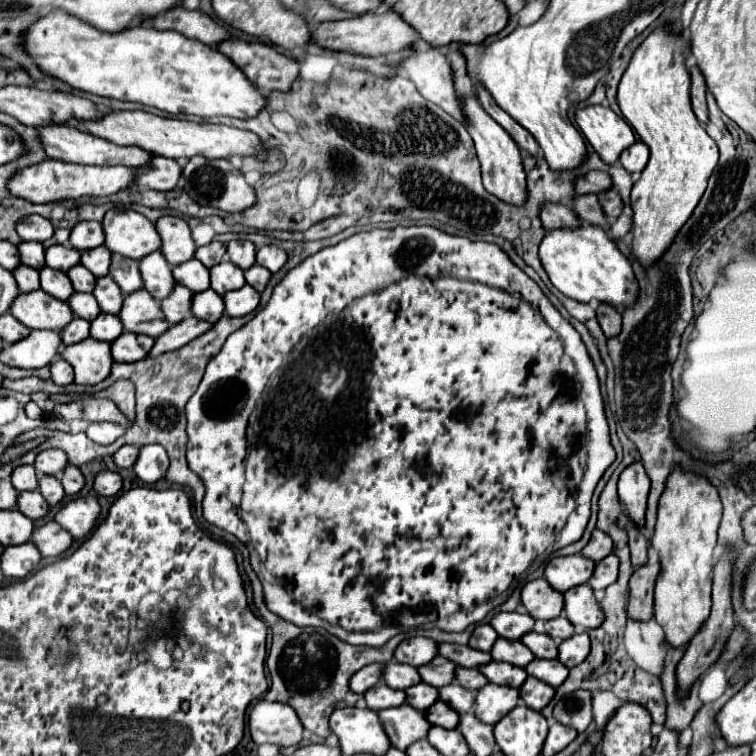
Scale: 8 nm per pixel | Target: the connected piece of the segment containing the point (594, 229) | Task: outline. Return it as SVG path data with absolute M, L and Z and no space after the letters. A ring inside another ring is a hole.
M579 225L579 229L551 229L545 233L539 245L539 259L547 271L551 283L567 297L589 303L609 303L615 307L627 307L637 297L637 281L629 259L607 237L605 229L597 225Z

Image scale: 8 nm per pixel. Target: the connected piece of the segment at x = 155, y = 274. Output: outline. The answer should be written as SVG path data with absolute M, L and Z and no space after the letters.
M159 251L149 253L149 257L139 259L139 273L143 279L143 287L157 301L165 299L175 285L175 279L171 275L171 265L167 265L165 257Z

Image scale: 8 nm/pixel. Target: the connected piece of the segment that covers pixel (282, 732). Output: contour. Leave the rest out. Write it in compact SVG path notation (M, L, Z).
M259 701L249 715L249 731L257 745L273 743L279 747L291 747L291 745L299 745L299 741L303 739L303 725L301 725L297 713L293 711L293 707L289 707L285 703Z

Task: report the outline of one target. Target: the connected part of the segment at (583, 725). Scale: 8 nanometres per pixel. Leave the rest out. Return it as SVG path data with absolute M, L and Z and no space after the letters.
M579 689L563 695L553 709L553 719L561 725L573 727L577 733L583 733L591 723L591 693Z

